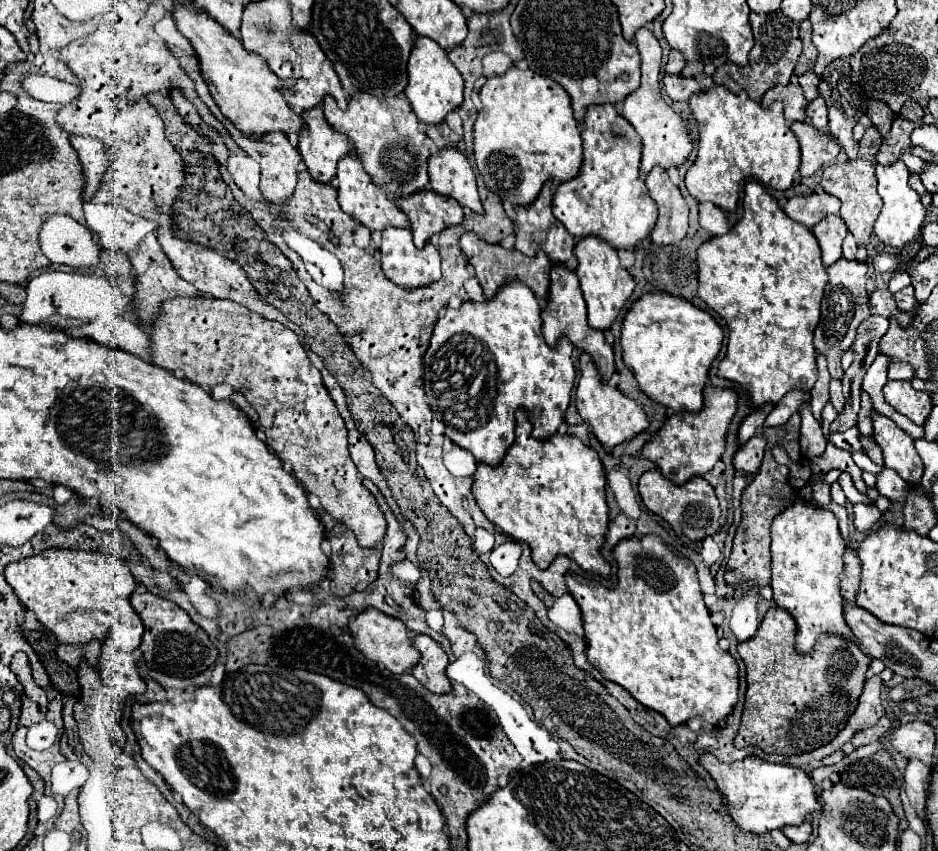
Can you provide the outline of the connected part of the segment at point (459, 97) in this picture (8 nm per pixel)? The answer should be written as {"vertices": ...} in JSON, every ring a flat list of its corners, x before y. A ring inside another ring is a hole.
{"vertices":[[431,38,415,40,415,48,411,52,407,72,409,72,409,82,405,88,405,96,409,98,413,112,423,124,439,124,445,120,445,116,451,110,463,104,463,76,451,64,447,52]]}

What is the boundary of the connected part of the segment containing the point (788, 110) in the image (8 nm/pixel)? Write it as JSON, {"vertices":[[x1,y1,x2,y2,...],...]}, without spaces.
{"vertices":[[795,82,787,84,787,86,775,86,771,90,767,90,767,94,763,96,761,100,761,106,767,108,771,106,771,102,775,100,781,100,785,104,785,118,787,120,805,120,807,114,805,114,805,108,807,108,807,100,805,100,805,94,803,94,803,88]]}

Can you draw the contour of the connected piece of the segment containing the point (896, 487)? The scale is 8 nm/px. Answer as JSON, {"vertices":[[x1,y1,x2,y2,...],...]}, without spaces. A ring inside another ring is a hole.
{"vertices":[[883,468,875,478,877,478,879,494,887,496,889,500,905,500,907,498,909,484,899,474,895,474,895,470]]}

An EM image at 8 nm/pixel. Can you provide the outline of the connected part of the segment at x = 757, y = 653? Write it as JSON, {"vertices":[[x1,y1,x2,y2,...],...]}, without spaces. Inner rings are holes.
{"vertices":[[769,608,763,616,759,630,753,638,739,644,739,656,747,666,747,694,745,694,745,710,741,718,741,730,735,738,737,748,757,746,765,754,803,754,811,752,819,746,825,746,839,734,839,718,847,718,855,712,859,696,865,684,865,672,869,668,869,656,857,646,849,650,847,646,857,646,847,642,847,638,839,638,839,634,823,634,819,642,815,642,815,650,811,654,797,654,795,650,795,620,785,610]]}

